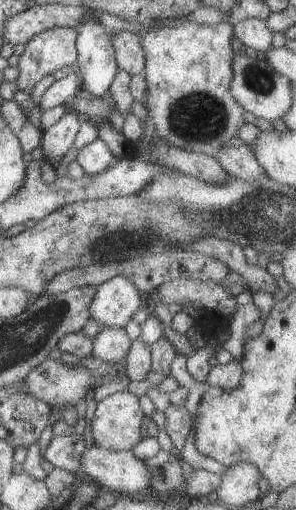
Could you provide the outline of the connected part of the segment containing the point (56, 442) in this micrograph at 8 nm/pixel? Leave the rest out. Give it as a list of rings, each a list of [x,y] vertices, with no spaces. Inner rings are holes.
[[[66,434],[52,437],[43,453],[43,457],[54,468],[66,469],[72,474],[80,474],[81,455],[84,449],[84,440],[75,434]]]

